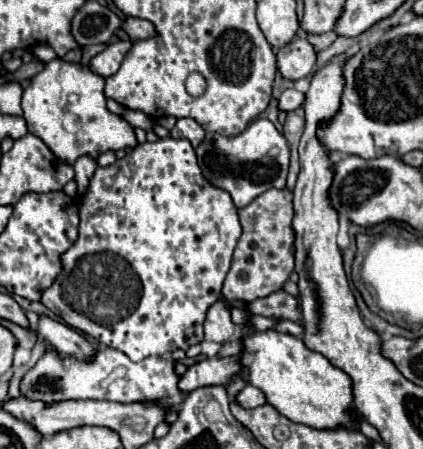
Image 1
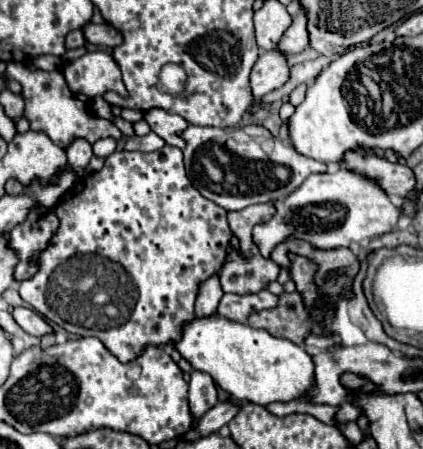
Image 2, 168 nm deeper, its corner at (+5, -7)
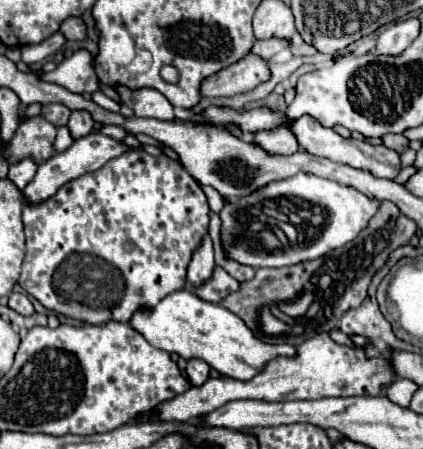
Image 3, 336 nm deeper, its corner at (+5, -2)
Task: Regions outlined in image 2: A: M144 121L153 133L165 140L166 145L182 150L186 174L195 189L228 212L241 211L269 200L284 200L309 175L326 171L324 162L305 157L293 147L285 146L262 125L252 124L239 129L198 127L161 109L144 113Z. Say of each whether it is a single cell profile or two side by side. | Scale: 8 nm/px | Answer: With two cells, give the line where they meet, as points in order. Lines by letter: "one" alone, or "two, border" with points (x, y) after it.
A: two, border (190, 125), (183, 132), (182, 137), (185, 146), (181, 149)

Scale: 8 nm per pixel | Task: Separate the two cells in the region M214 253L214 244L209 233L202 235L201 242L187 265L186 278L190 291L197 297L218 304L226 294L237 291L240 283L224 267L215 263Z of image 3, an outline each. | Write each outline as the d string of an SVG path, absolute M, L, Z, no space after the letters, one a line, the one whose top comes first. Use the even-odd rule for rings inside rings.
M209 233L202 235L201 242L193 251L190 262L187 265L186 278L189 285L197 286L198 283L206 282L217 265L214 259L214 244Z
M220 264L214 266L213 273L206 282L198 283L197 286L189 285L190 291L197 297L212 304L218 304L226 294L237 291L238 287L240 287L239 281L230 276Z

